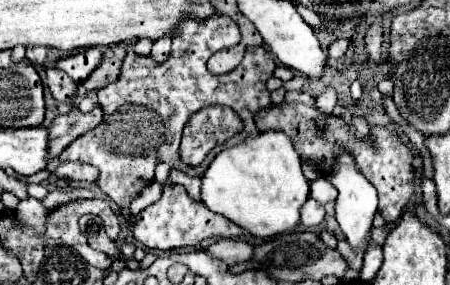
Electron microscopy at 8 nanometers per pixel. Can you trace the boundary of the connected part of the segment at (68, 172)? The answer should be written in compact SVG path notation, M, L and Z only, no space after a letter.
M60 162L52 174L56 178L68 178L68 180L74 180L74 182L96 182L96 168L92 168L90 164L84 164L84 162Z

